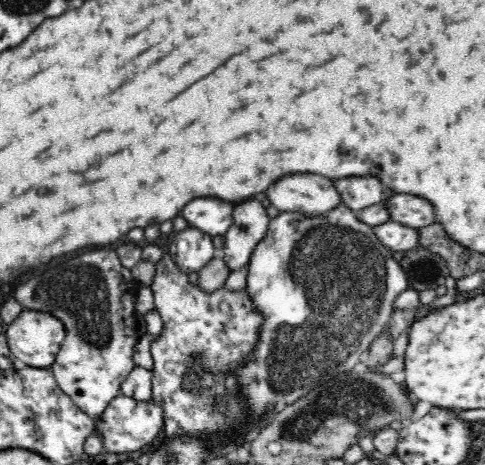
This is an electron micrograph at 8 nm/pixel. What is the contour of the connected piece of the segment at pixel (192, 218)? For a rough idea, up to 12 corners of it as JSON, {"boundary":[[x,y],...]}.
{"boundary":[[198,198],[182,210],[189,227],[225,236],[232,202]]}

